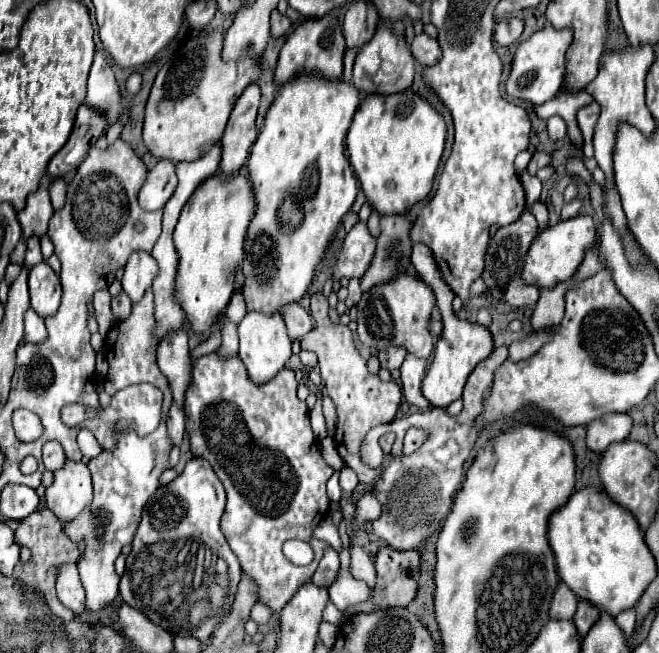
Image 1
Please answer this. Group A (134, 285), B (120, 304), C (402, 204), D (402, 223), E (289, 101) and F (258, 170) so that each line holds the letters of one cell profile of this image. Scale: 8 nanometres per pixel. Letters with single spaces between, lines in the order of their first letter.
A
B
C
D
E F

